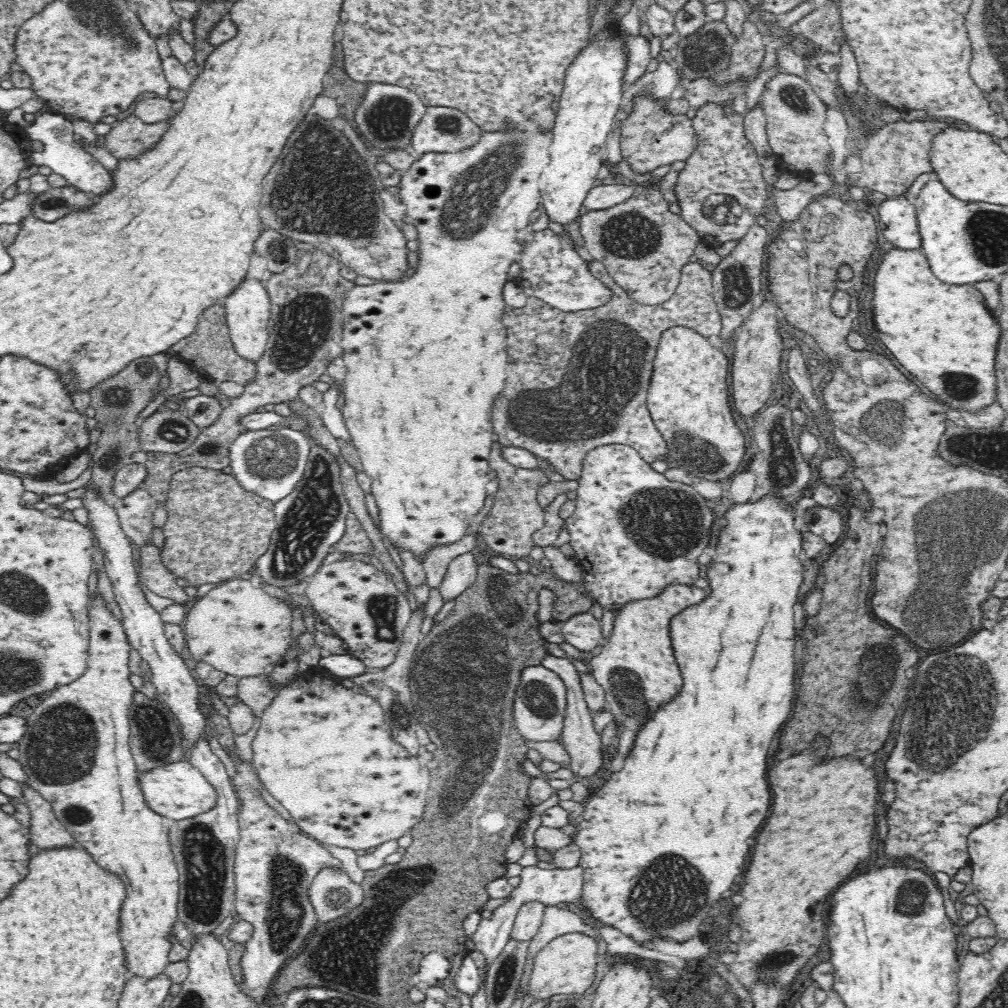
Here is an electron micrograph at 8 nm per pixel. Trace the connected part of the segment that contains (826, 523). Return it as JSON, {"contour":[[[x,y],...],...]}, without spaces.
{"contour":[[[819,505],[806,511],[805,523],[809,533],[817,534],[833,546],[838,543],[838,540],[842,540],[846,527],[842,522],[842,516],[834,511],[834,508]]]}

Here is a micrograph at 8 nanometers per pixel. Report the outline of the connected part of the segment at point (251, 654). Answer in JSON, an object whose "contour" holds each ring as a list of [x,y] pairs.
{"contour":[[[230,579],[230,582],[218,584],[206,596],[191,602],[184,622],[185,644],[192,656],[239,679],[272,672],[274,664],[286,654],[292,642],[290,607],[271,595],[250,594],[254,594],[250,580]]]}

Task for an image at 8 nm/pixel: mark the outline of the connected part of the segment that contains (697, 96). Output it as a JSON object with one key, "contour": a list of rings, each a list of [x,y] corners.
{"contour":[[[697,79],[686,82],[687,88],[684,93],[684,99],[688,101],[691,108],[700,110],[706,104],[719,104],[724,106],[732,103],[736,96],[743,96],[743,86],[734,84],[728,88],[720,88],[717,84],[711,84],[709,80]]]}

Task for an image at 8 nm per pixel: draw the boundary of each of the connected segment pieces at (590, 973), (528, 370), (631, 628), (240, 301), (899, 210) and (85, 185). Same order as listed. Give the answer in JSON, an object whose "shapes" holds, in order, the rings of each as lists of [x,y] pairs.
{"shapes":[[[[584,933],[557,936],[535,956],[529,980],[529,994],[538,1000],[548,999],[556,994],[569,994],[570,997],[584,994],[596,978],[597,948],[596,939]]],[[[694,259],[688,264],[684,264],[681,268],[680,282],[674,294],[672,294],[666,302],[656,305],[643,305],[632,300],[628,296],[628,293],[624,292],[624,289],[620,288],[620,286],[614,282],[614,279],[608,274],[606,267],[604,267],[601,262],[591,260],[587,263],[588,269],[590,269],[592,275],[612,291],[612,298],[610,298],[606,304],[602,304],[602,306],[598,308],[588,308],[588,310],[580,310],[578,312],[564,312],[563,310],[558,310],[558,308],[546,304],[539,298],[529,297],[527,303],[522,308],[508,309],[503,314],[504,328],[507,328],[507,378],[505,380],[504,390],[502,390],[502,392],[496,396],[494,402],[492,402],[491,412],[493,430],[494,433],[497,434],[498,442],[502,446],[523,448],[541,459],[548,460],[555,466],[555,470],[558,474],[561,474],[567,480],[577,480],[580,478],[583,469],[583,460],[586,458],[586,455],[592,449],[607,444],[628,445],[636,449],[642,459],[648,461],[650,464],[658,461],[658,456],[668,456],[668,443],[664,440],[664,437],[662,437],[660,431],[658,431],[656,425],[653,423],[648,407],[646,406],[647,390],[652,376],[652,362],[655,360],[660,336],[666,328],[670,328],[674,325],[693,328],[702,336],[720,335],[722,330],[721,316],[713,297],[714,285],[712,284],[711,272],[704,269],[699,263],[695,262]]],[[[675,583],[667,585],[657,596],[629,601],[616,612],[608,644],[598,649],[588,666],[605,691],[606,706],[612,712],[613,720],[624,726],[624,732],[616,742],[616,751],[620,754],[630,752],[638,728],[658,710],[658,706],[672,701],[680,693],[682,675],[670,641],[671,619],[686,606],[702,603],[710,594],[710,589]]],[[[244,278],[240,284],[225,296],[224,309],[230,338],[234,349],[244,359],[260,361],[268,342],[268,320],[271,319],[271,298],[261,279]]],[[[905,195],[887,197],[878,208],[878,230],[892,246],[904,250],[921,248],[915,207]]],[[[48,112],[35,114],[32,124],[23,125],[28,139],[37,139],[44,145],[42,152],[32,152],[31,164],[36,166],[48,166],[52,172],[64,176],[69,184],[84,192],[94,192],[94,194],[104,194],[108,188],[112,188],[110,171],[104,168],[94,156],[85,152],[79,142],[74,140],[73,119],[62,115],[54,115]]]]}

